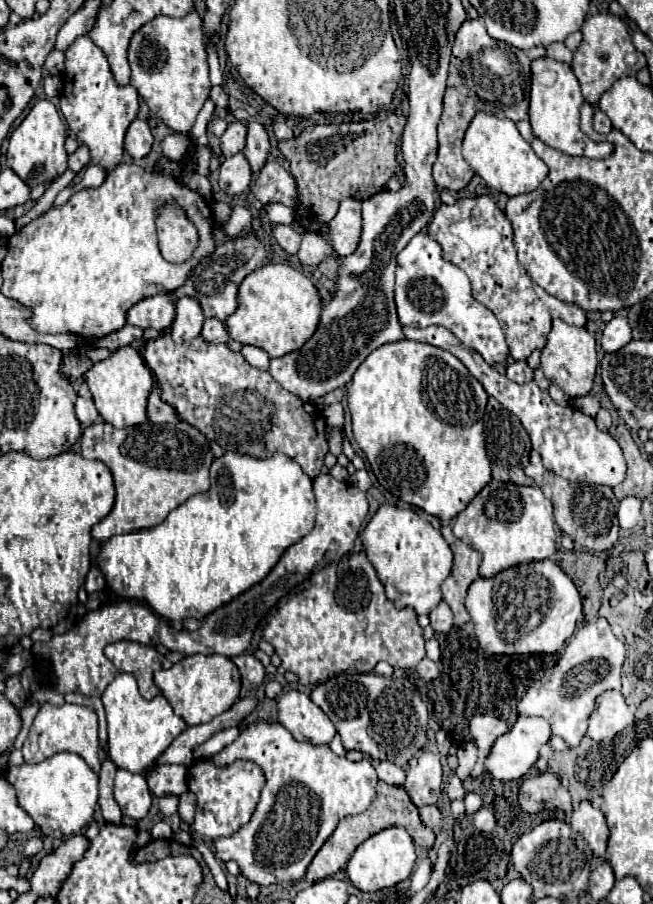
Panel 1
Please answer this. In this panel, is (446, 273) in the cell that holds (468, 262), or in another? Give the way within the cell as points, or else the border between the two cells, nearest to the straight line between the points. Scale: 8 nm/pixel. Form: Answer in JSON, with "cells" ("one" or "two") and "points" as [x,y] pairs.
{"cells":"two","points":[[427,228],[430,237],[433,237],[440,244],[442,257],[456,265],[456,267],[460,267],[470,278],[472,297],[492,312]]}

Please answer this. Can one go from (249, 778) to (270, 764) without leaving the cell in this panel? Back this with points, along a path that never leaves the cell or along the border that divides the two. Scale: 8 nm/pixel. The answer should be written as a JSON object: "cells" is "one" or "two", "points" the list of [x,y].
{"cells":"two","points":[[256,805],[260,798],[261,790],[265,785],[262,769],[258,765],[253,764],[252,761],[244,760],[236,761],[229,767],[224,768]]}

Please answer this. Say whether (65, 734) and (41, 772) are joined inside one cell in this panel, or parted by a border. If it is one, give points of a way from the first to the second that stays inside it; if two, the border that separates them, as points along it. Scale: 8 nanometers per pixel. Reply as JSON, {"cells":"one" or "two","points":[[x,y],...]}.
{"cells":"two","points":[[25,762],[36,764],[61,752],[75,753],[86,761],[88,767],[94,773],[99,774]]}

